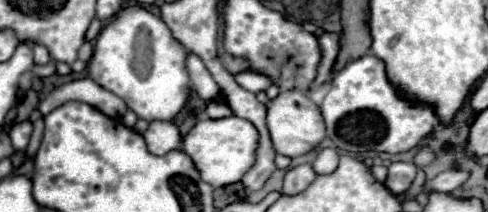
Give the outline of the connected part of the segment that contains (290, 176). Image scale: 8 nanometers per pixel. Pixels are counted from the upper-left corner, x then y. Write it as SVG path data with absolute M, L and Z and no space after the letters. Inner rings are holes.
M302 164L302 166L296 166L292 170L288 170L286 178L284 178L284 186L282 186L282 194L284 196L296 196L300 192L304 192L312 180L316 178L316 172L312 170L310 164Z

